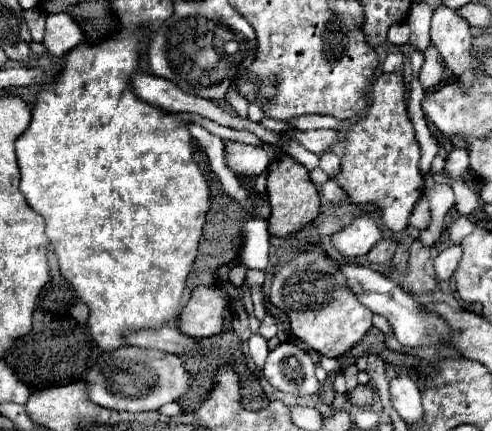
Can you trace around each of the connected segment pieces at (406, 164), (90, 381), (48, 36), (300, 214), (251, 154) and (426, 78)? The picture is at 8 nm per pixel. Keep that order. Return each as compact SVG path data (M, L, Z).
M396 69L374 83L374 101L370 113L360 125L352 125L346 133L342 169L334 181L348 193L354 203L376 203L382 209L382 219L390 231L408 227L408 215L422 195L424 177L418 173L420 145L414 137L414 127L406 117L404 81Z
M122 347L114 353L102 353L86 377L92 403L114 411L158 411L162 405L178 401L190 389L190 373L178 355L164 351Z
M68 13L47 14L44 45L52 55L62 57L84 41L82 29L78 29L78 23Z
M278 151L276 161L268 167L268 201L270 201L270 217L268 231L276 237L288 237L306 227L320 211L320 195L318 189L310 183L308 171L296 163L288 153Z
M228 141L224 151L226 151L226 165L236 175L260 175L270 165L270 159L264 147Z
M430 45L426 51L424 51L424 65L418 73L418 79L424 87L424 91L436 87L440 81L442 81L442 71L444 71L444 65L442 65L442 59L440 59L440 53L434 45Z

